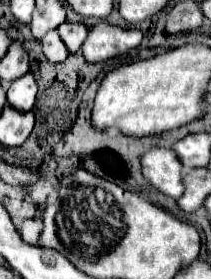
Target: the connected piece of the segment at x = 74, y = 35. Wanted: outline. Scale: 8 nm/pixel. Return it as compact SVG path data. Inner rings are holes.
M64 21L64 23L58 27L58 33L60 33L62 41L66 43L68 51L70 51L70 53L76 53L76 51L80 51L82 43L86 41L88 29L90 29L90 27L84 25L84 23L68 23L68 21Z

